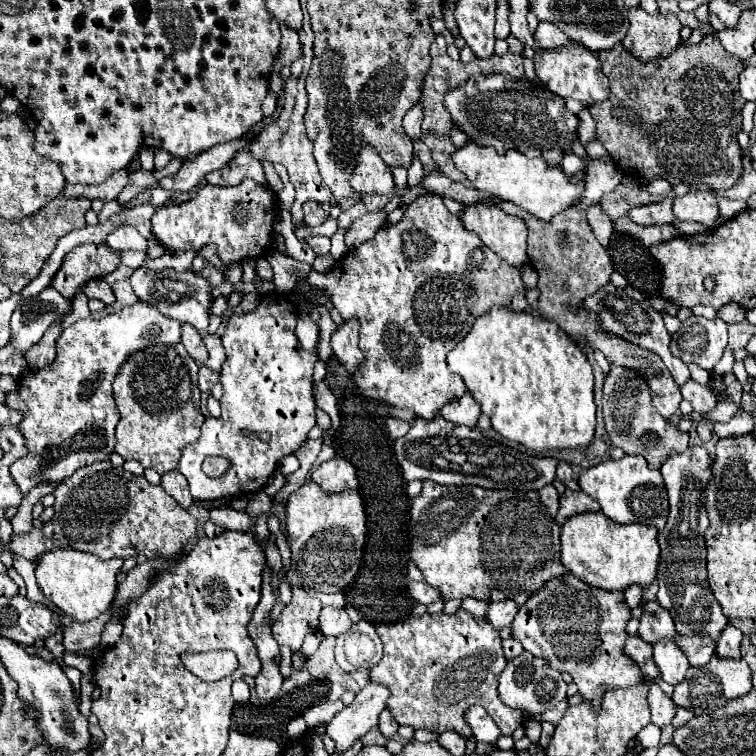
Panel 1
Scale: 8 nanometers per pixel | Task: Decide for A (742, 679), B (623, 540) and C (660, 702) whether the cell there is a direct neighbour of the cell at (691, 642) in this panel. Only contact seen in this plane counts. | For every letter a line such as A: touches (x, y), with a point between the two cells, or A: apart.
A: touches (705, 664)
B: apart
C: apart

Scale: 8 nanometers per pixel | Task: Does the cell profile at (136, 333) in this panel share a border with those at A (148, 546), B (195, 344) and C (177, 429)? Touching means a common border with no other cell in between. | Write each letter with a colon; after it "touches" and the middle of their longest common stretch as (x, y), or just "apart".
A: touches (82, 467)
B: touches (180, 332)
C: touches (114, 379)

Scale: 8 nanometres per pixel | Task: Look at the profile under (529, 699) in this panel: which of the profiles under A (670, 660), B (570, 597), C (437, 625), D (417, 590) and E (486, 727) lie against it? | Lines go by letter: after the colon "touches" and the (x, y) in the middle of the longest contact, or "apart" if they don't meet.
A: apart
B: touches (536, 655)
C: touches (498, 684)
D: apart
E: apart

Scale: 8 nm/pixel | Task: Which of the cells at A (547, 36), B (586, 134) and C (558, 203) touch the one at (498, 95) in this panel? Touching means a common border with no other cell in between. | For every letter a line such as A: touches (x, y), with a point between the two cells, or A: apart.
A: apart
B: touches (578, 124)
C: touches (516, 150)

